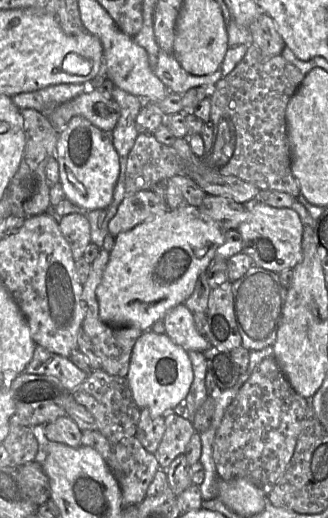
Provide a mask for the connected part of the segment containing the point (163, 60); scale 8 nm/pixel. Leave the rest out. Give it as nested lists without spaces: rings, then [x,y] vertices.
[[[159,51],[157,62],[152,68],[155,75],[167,86],[170,93],[185,93],[195,87],[203,85],[215,86],[223,78],[218,69],[208,75],[194,75],[187,72],[175,58],[173,53]]]

